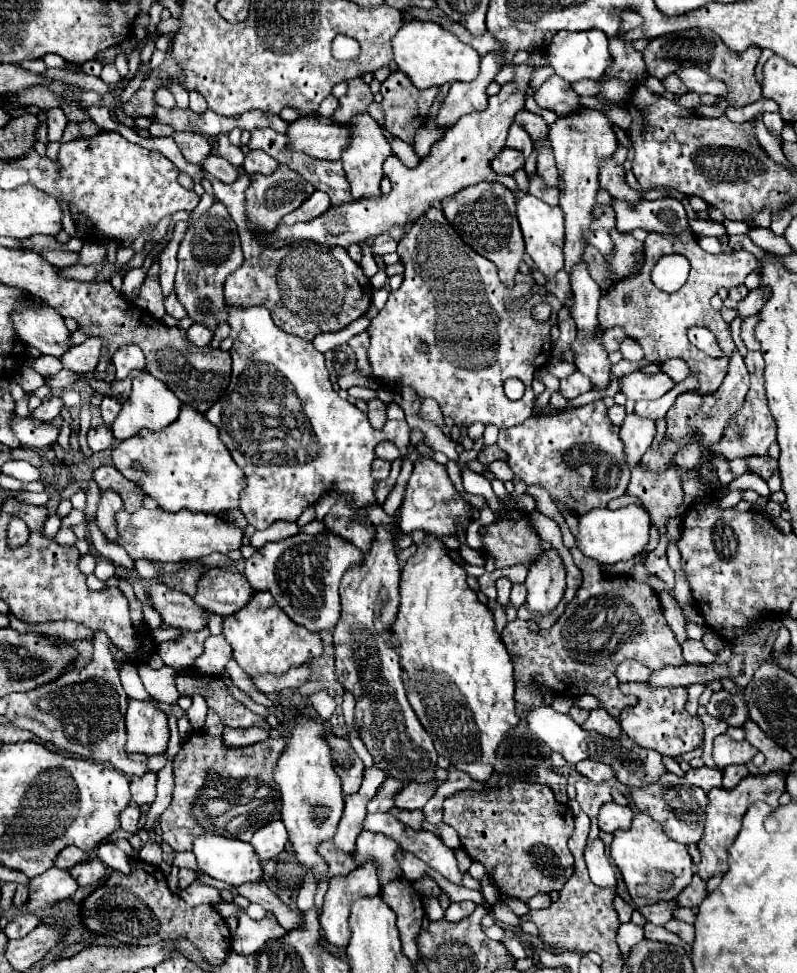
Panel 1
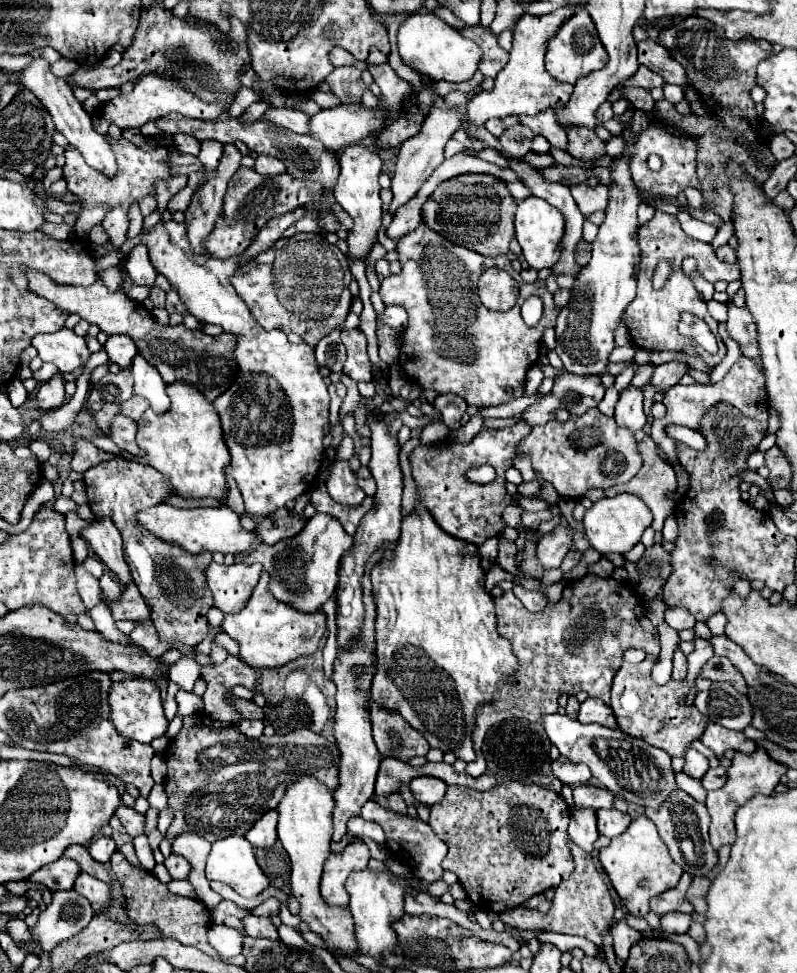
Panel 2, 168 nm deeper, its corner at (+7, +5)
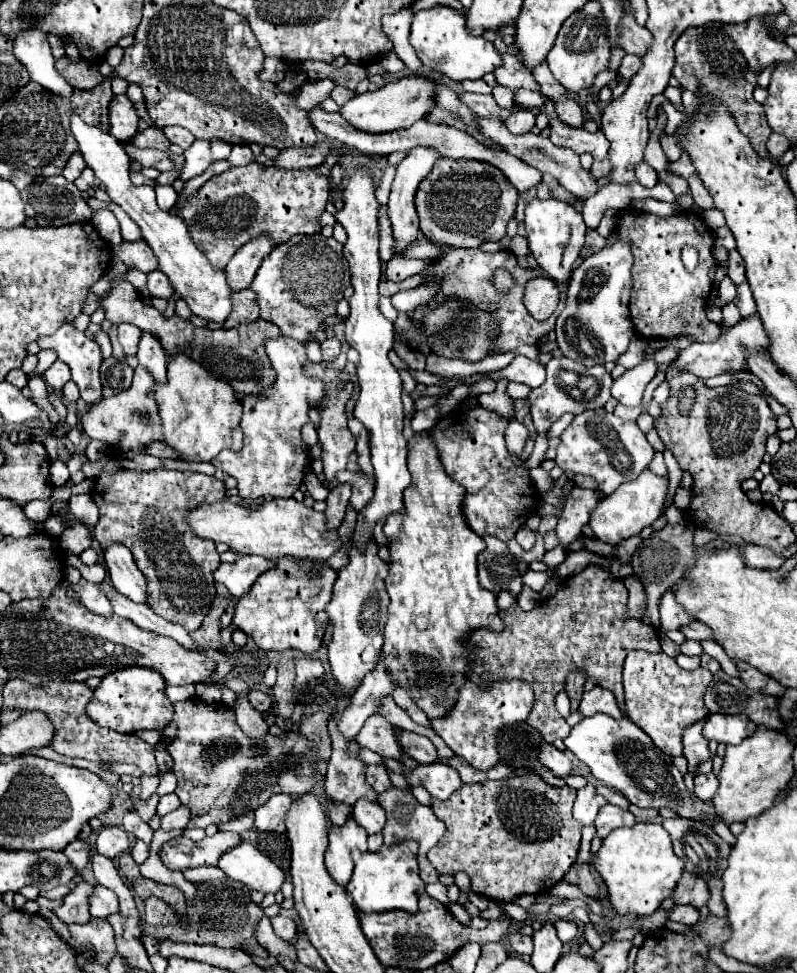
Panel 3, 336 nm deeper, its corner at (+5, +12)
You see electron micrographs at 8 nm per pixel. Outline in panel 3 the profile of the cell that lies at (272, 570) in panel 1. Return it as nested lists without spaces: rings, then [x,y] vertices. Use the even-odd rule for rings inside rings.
[[[339,483],[337,487],[333,487],[327,495],[327,509],[325,515],[329,517],[329,527],[337,529],[345,517],[347,505],[349,505],[349,497],[351,497],[351,485],[349,483]]]

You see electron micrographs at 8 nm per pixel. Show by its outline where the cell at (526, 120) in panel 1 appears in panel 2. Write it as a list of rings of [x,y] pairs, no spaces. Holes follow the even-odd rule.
[[[545,110],[537,116],[519,116],[519,122],[523,126],[529,126],[535,136],[545,136],[551,142],[551,146],[561,150],[567,148],[567,134],[559,126],[559,122],[555,122],[553,110]]]

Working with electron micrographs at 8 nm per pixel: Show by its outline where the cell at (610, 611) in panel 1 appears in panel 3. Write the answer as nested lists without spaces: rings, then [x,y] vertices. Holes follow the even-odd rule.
[[[589,563],[581,573],[561,581],[557,593],[541,601],[535,609],[523,611],[513,603],[503,617],[505,631],[473,631],[473,645],[477,647],[473,655],[477,655],[477,663],[473,663],[473,671],[469,671],[469,679],[477,685],[501,679],[525,679],[535,691],[529,727],[539,731],[547,743],[565,739],[569,725],[565,725],[565,719],[555,709],[555,695],[565,687],[569,671],[579,667],[587,669],[587,675],[601,687],[613,691],[619,707],[625,709],[621,671],[627,653],[633,649],[649,653],[661,651],[659,633],[637,619],[623,619],[621,615],[625,611],[627,587],[605,567]]]

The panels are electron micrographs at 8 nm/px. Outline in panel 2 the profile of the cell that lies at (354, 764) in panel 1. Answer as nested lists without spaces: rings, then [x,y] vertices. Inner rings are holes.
[[[197,712],[183,718],[181,732],[171,740],[167,752],[167,778],[165,778],[165,792],[169,798],[169,806],[175,810],[175,820],[167,830],[167,838],[173,840],[179,834],[191,832],[203,836],[209,842],[221,840],[225,836],[245,836],[245,832],[269,810],[277,808],[285,794],[285,786],[293,782],[301,774],[311,774],[327,784],[329,790],[339,786],[339,746],[329,742],[321,734],[315,734],[309,728],[293,730],[285,736],[261,736],[261,738],[247,738],[229,722],[209,720],[207,714]]]

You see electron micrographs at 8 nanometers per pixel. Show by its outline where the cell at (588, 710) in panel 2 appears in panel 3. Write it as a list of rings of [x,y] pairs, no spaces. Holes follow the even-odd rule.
[[[599,685],[595,689],[583,693],[583,699],[579,703],[579,711],[585,717],[595,715],[595,713],[605,713],[605,715],[611,715],[613,719],[623,719],[623,713],[615,701],[615,695]]]

